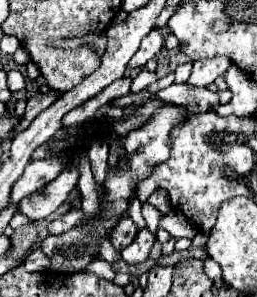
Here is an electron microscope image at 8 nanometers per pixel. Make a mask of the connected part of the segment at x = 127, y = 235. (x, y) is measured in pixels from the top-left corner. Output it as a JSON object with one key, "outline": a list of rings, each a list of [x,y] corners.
{"outline":[[[123,217],[123,219],[115,225],[115,229],[113,229],[113,233],[111,233],[111,245],[113,245],[117,251],[121,251],[125,245],[129,245],[129,243],[135,239],[137,231],[139,231],[139,227],[137,227],[129,217]]]}

